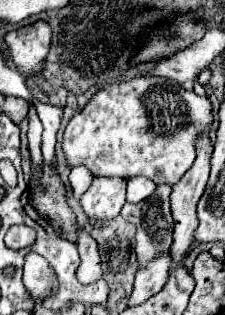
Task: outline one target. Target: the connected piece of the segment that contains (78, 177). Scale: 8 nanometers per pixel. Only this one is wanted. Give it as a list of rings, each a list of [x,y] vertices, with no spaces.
[[[75,168],[69,174],[69,182],[71,182],[71,188],[73,188],[75,200],[81,200],[81,196],[89,190],[89,186],[93,182],[93,176],[87,172],[87,168]]]

